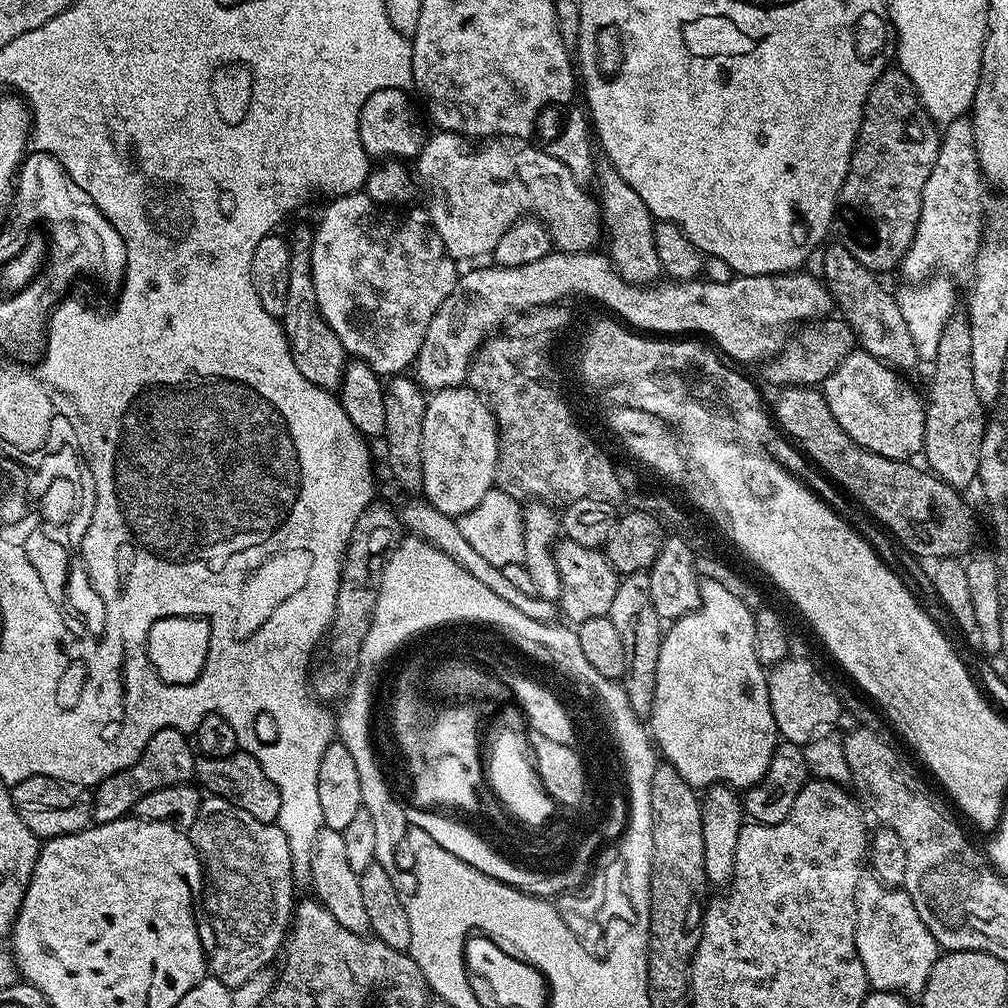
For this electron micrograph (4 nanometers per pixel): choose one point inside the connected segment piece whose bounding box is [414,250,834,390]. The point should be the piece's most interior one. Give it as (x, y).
(744, 318)

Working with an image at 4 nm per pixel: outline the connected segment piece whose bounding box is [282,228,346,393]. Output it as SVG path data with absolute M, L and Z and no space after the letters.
M300 228L290 236L292 257L290 258L290 282L286 290L286 310L282 317L284 333L290 346L290 354L294 358L294 366L298 366L302 378L314 382L314 386L335 393L344 377L346 353L342 342L330 330L330 326L322 318L318 298L314 294L314 278L312 277L312 232Z

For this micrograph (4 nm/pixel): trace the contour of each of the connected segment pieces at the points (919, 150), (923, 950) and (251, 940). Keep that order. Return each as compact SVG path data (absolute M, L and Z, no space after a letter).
M899 67L885 68L864 106L860 135L838 201L838 216L844 219L842 242L870 271L883 274L887 268L895 269L912 245L922 210L922 190L934 170L941 135L920 105L910 78Z
M875 875L863 877L856 891L856 949L858 958L862 958L862 966L866 970L869 985L878 992L899 992L909 998L919 997L926 986L926 978L930 978L930 970L934 970L934 962L942 954L934 934L918 918L918 910L914 910L914 902L907 892L900 888L890 888Z
M211 794L201 799L198 818L190 826L190 835L200 856L200 867L204 869L206 915L212 921L214 943L210 949L210 972L228 988L237 988L261 975L265 971L263 968L275 956L277 959L281 955L290 931L294 915L290 842L286 842L286 834L282 834L279 824L258 822L258 818L246 814L246 810L238 810L238 806L226 802L226 798Z

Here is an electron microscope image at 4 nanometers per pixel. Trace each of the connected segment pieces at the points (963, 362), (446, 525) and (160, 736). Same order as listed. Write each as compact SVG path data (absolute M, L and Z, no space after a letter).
M953 318L942 330L941 342L934 361L936 369L932 372L932 385L926 392L926 411L924 414L923 459L928 459L927 467L941 480L957 490L964 490L968 483L975 481L980 474L980 455L986 427L986 405L978 398L974 388L974 366L970 366L970 326L967 319Z
M408 498L401 508L398 508L400 523L411 535L423 537L424 540L431 542L440 548L445 554L462 566L469 574L474 575L488 589L494 590L503 601L510 602L511 605L522 610L522 614L526 614L529 618L535 620L555 621L558 616L558 608L555 603L544 600L542 597L527 596L522 594L522 590L518 590L518 586L514 586L504 577L504 569L494 566L492 561L482 558L482 554L477 554L475 550L470 550L470 542L466 542L465 536L462 535L459 523L453 517L442 514L437 508L433 508L431 504L420 498Z
M163 728L150 738L146 750L126 770L118 770L118 774L110 774L102 783L97 784L92 797L92 819L95 823L105 824L120 820L135 809L146 794L154 794L154 790L189 783L196 774L197 753L190 743L189 737L176 728Z

